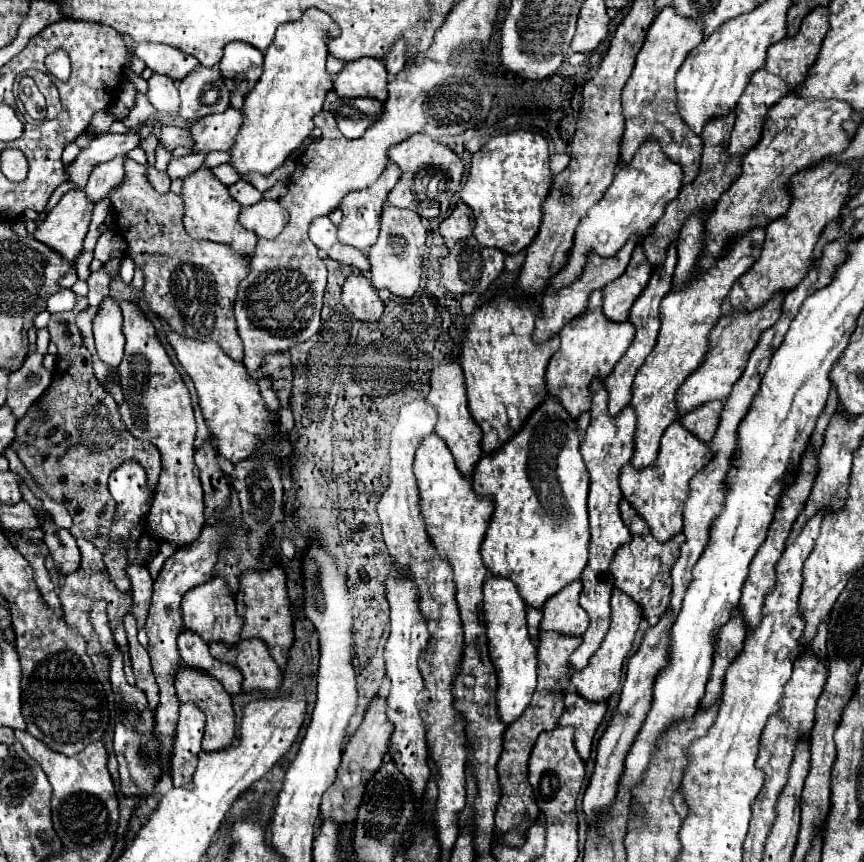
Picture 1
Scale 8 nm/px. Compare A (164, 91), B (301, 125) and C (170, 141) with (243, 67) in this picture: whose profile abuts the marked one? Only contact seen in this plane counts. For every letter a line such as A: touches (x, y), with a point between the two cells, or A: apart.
A: apart
B: touches (259, 77)
C: apart

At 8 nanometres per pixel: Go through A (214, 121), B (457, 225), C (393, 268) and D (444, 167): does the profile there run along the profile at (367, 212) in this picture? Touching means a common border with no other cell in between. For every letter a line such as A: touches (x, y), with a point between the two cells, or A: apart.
A: apart
B: apart
C: touches (379, 228)
D: touches (397, 181)

